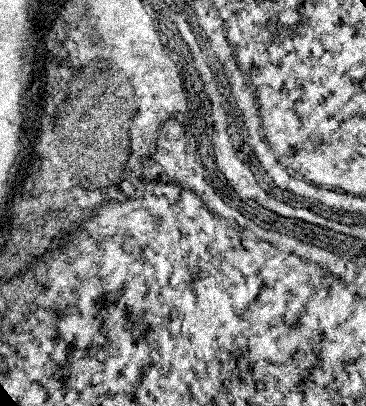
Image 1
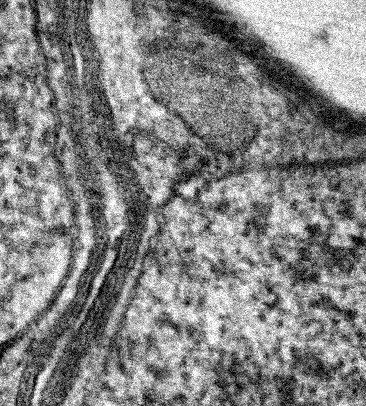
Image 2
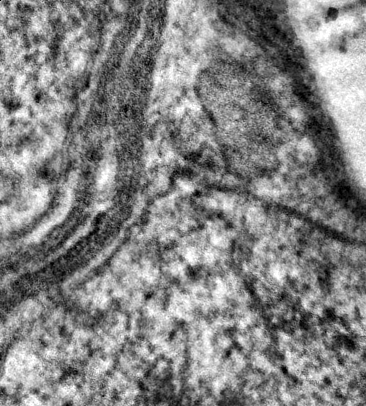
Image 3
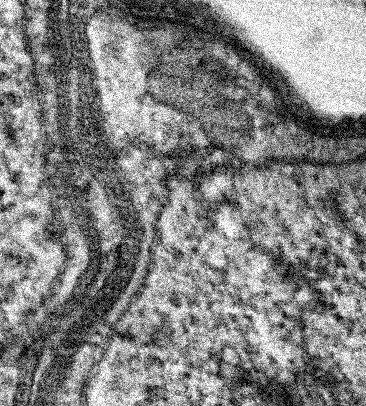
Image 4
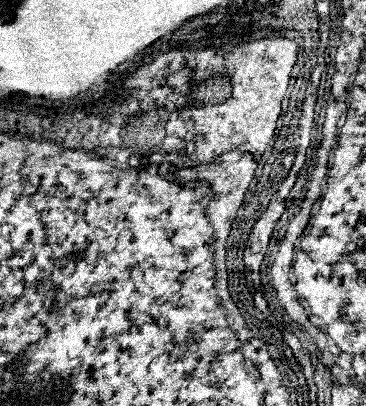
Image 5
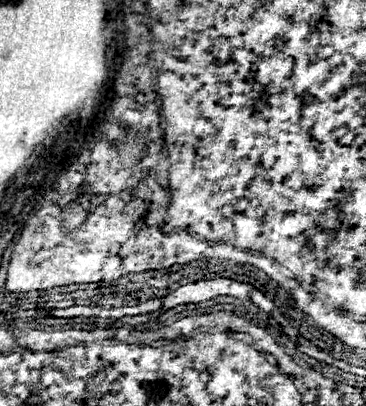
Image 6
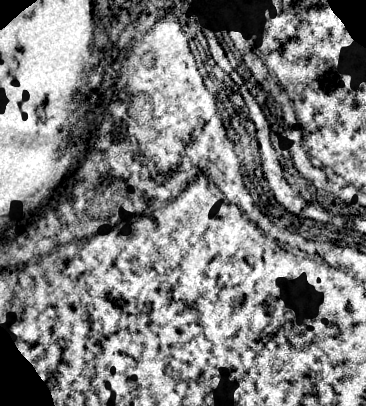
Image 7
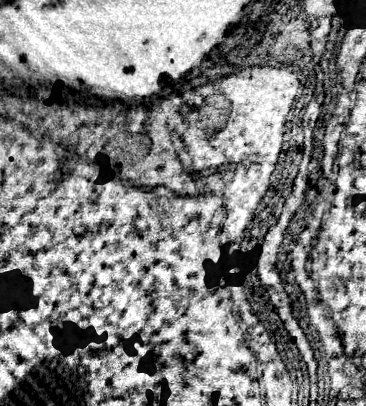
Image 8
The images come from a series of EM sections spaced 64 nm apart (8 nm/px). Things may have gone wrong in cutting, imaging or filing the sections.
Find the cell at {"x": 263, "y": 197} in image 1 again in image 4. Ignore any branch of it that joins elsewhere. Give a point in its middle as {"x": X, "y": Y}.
{"x": 109, "y": 231}

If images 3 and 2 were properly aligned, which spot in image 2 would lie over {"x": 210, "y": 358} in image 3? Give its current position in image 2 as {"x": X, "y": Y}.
{"x": 267, "y": 333}

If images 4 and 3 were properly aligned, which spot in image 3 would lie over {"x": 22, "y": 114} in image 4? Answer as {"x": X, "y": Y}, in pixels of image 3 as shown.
{"x": 72, "y": 40}

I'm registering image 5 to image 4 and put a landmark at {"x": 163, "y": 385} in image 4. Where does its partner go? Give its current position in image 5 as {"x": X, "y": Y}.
{"x": 176, "y": 397}

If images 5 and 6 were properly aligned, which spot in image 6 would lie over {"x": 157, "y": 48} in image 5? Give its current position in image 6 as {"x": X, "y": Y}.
{"x": 38, "y": 143}

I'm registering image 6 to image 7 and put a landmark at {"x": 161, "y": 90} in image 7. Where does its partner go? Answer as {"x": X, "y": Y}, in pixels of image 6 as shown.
{"x": 75, "y": 246}

